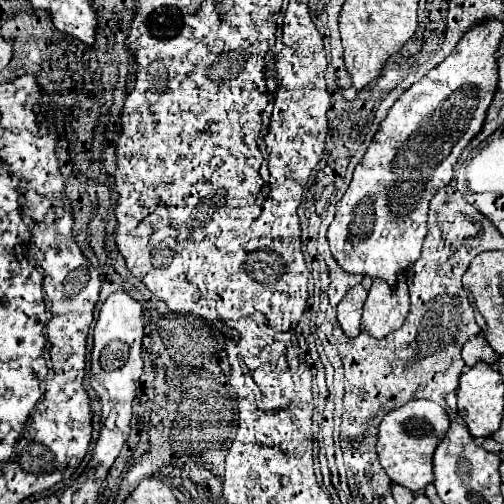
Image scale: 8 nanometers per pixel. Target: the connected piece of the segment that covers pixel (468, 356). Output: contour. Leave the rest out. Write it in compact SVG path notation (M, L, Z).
M478 334L478 336L472 336L462 346L462 360L466 362L466 366L474 366L480 360L492 366L498 360L498 354L490 348L490 344L486 342L486 338L482 334Z

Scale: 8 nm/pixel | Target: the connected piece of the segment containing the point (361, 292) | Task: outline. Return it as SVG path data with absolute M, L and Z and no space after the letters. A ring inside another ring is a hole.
M358 284L346 292L346 296L342 298L342 302L336 308L338 322L340 322L342 330L346 332L346 336L350 336L350 338L360 334L360 316L362 316L362 306L364 306L366 296L368 296L368 290L362 284Z

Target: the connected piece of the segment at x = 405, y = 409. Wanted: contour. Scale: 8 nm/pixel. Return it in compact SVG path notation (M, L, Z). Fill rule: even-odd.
M410 400L408 404L388 412L378 428L376 454L394 484L402 484L414 494L424 490L426 484L434 480L432 476L432 454L438 442L450 428L446 410L430 400Z

